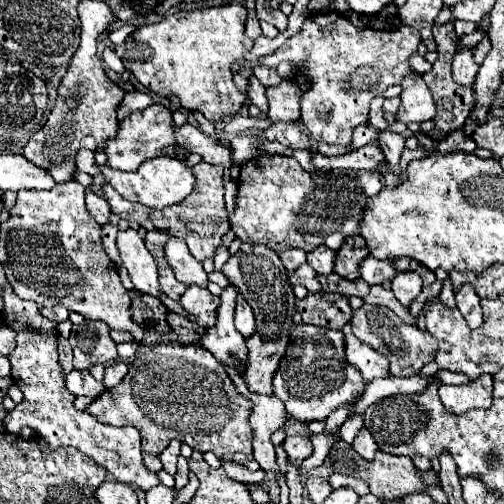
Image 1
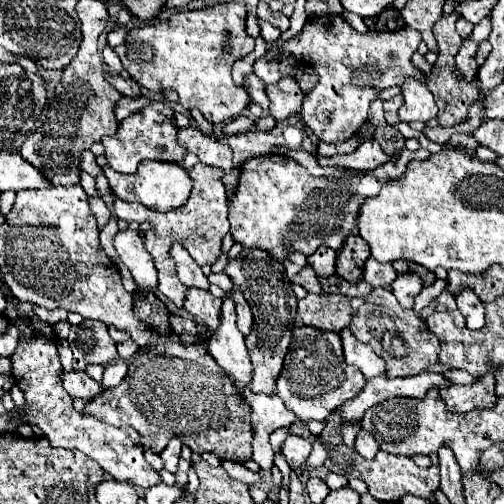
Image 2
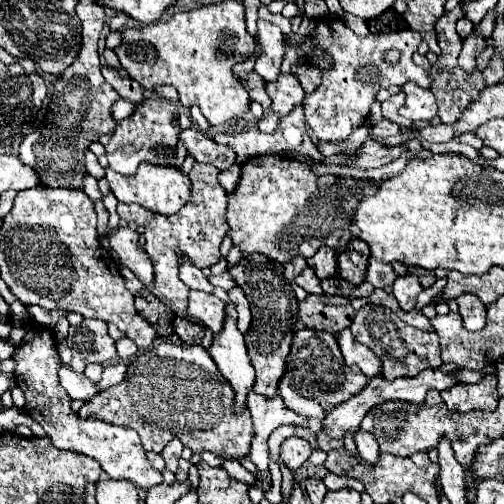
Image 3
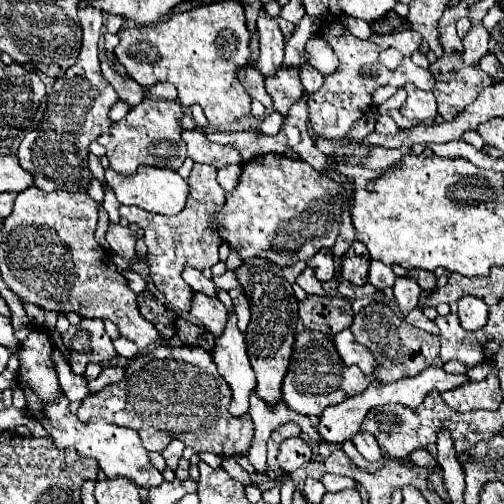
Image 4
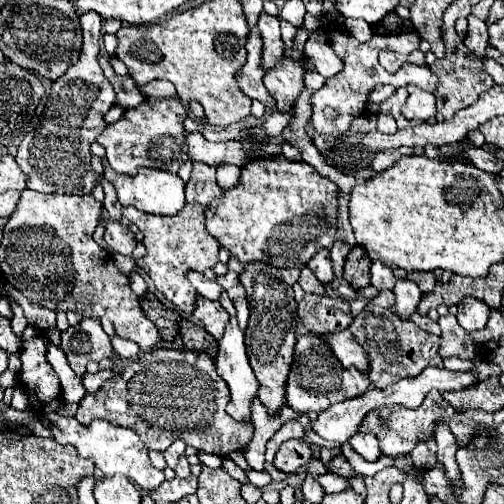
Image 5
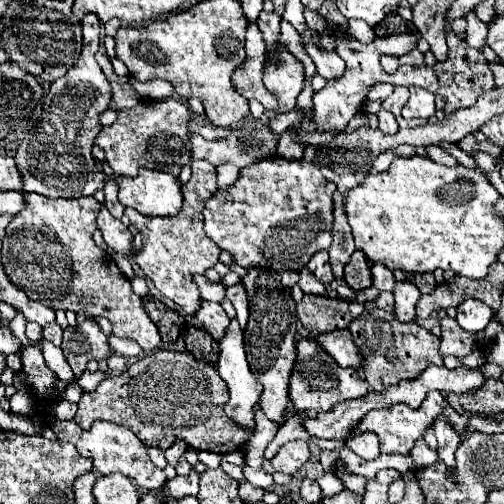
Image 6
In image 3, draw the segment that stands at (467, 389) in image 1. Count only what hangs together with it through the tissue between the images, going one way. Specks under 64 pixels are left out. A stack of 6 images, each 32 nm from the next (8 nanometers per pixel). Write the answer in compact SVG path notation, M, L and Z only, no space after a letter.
M488 374L478 384L458 384L442 392L442 400L452 412L472 412L472 410L492 410L496 408L500 394L494 374Z

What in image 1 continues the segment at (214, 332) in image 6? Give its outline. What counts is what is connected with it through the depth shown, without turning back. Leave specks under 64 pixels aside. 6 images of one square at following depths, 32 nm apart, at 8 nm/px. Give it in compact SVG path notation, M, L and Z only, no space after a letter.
M188 286L184 296L182 296L182 306L184 310L198 318L196 322L206 326L206 328L212 328L216 326L216 308L220 306L220 298L210 294L208 288L200 288L200 286Z

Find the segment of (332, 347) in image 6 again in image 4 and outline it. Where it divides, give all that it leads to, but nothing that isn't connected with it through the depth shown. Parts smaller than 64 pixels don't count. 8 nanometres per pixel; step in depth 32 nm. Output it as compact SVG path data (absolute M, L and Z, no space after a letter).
M348 328L344 332L338 332L330 340L334 342L336 352L338 352L340 360L346 366L356 364L366 376L372 376L372 372L376 368L376 360L372 358L372 354L368 352L368 348L364 348L362 344L356 344L356 340L354 340L354 336L352 336L352 332Z

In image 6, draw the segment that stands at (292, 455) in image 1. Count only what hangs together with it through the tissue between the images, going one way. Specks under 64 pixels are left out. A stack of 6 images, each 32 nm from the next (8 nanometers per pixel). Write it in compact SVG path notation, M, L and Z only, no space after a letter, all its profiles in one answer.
M292 440L286 446L282 446L280 452L272 458L272 466L278 472L294 474L308 462L308 458L310 458L310 450L306 440Z

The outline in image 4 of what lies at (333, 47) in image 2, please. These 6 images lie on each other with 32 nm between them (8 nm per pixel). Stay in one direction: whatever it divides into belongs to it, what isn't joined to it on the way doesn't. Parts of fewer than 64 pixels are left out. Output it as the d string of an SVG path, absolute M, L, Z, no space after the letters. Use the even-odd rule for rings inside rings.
M340 22L338 24L330 24L328 28L322 30L322 38L332 46L334 54L338 56L340 60L340 68L326 76L324 80L324 86L310 94L308 98L308 106L310 106L310 124L314 128L314 132L318 136L324 136L324 138L344 138L348 136L352 124L362 118L370 106L372 106L372 92L378 88L378 86L394 86L394 88L402 88L406 86L408 82L416 84L418 88L422 90L432 90L434 88L434 76L430 74L430 70L424 70L420 66L416 66L410 56L414 50L420 48L420 42L422 42L422 36L414 30L408 30L408 32L398 32L398 34L386 34L382 36L382 44L374 44L370 40L358 40L354 38ZM388 48L396 48L398 52L404 54L404 60L400 62L400 66L392 72L388 70L386 66L380 64L380 52L382 50L388 50Z

